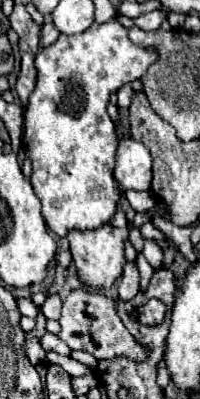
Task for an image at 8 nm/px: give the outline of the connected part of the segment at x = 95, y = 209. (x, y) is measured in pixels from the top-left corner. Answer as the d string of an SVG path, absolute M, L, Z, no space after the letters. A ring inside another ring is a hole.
M94 22L88 30L74 36L60 36L56 44L40 50L36 54L34 66L38 70L36 88L30 94L30 104L24 112L24 152L32 160L32 188L42 202L42 216L48 228L66 236L68 230L94 230L108 224L114 216L118 202L118 184L114 180L114 154L118 146L116 128L106 112L106 104L112 92L116 92L124 82L138 80L150 64L158 59L154 48L144 48L128 38L126 28L116 22ZM58 116L70 116L66 122L58 124Z

